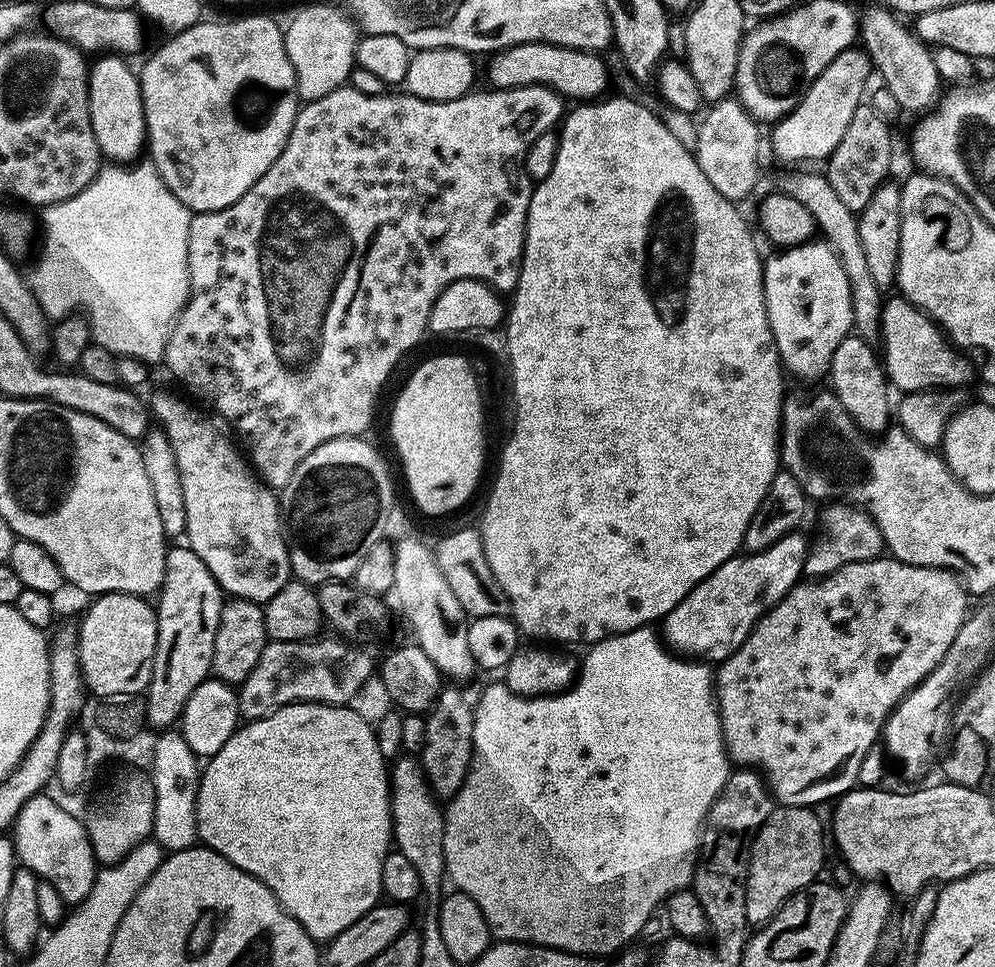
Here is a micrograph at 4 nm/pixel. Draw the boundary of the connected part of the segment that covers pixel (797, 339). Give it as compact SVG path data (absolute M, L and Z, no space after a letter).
M809 242L777 251L763 261L764 297L780 363L789 377L824 380L838 342L853 331L852 291L842 262L826 242Z

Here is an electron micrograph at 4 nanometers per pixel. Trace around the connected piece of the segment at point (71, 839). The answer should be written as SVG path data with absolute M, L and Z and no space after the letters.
M48 794L35 796L16 816L12 841L17 861L45 883L54 886L64 903L71 903L72 892L83 894L94 882L98 861L89 849L85 821L58 806Z

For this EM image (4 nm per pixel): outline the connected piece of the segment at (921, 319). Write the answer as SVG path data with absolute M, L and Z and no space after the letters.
M893 294L892 297L889 295L884 301L884 309L880 319L879 343L884 344L884 352L882 348L884 375L888 377L889 385L895 391L897 388L897 393L926 392L929 388L956 390L961 387L959 384L966 383L971 376L974 376L973 361L944 335L939 324L931 320L921 308L915 308L911 302L899 294Z

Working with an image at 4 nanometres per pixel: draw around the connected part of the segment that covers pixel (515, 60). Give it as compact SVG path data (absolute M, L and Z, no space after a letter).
M519 44L518 46L514 46L513 48L501 48L499 52L495 53L491 57L492 60L488 64L488 80L489 85L492 88L517 88L518 86L530 86L531 84L541 84L543 88L553 88L555 92L560 93L561 96L567 98L572 102L592 102L597 98L603 97L605 95L604 87L608 84L608 68L606 65L600 61L601 57L597 55L595 52L583 52L582 50L578 50L577 48L563 48L562 46L558 46L557 44Z

